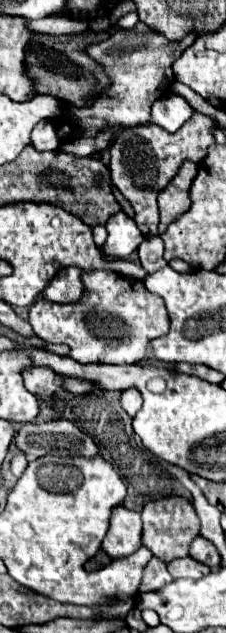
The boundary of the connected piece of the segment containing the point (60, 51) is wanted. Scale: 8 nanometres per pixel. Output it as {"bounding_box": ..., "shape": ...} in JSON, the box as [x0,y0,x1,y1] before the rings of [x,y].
{"bounding_box":[25,32,109,106],"shape":[[[81,32],[81,34],[65,34],[65,36],[49,36],[49,34],[33,34],[25,54],[25,76],[33,82],[37,94],[51,94],[59,100],[81,106],[85,96],[91,92],[101,92],[107,88],[107,74],[87,58],[85,48],[93,42],[107,40],[109,32]]]}

